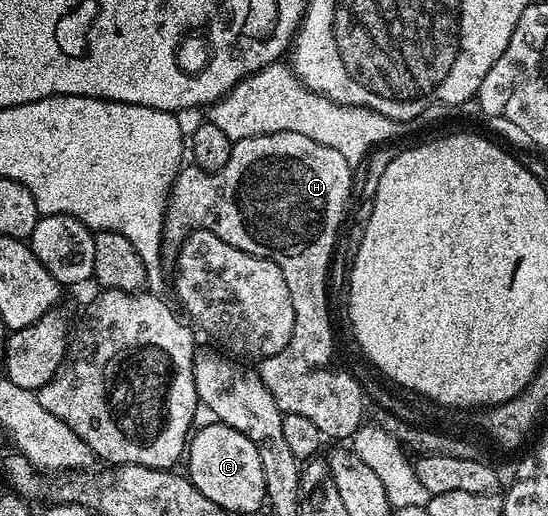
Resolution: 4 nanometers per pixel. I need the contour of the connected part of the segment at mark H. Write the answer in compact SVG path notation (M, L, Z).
M269 133L234 141L229 162L225 162L219 172L203 172L194 166L180 168L163 213L164 249L177 250L193 231L193 226L209 226L209 231L217 234L221 242L229 242L237 246L237 250L252 252L254 256L272 260L281 266L281 274L285 274L289 298L293 302L293 334L285 350L258 361L257 371L284 414L301 414L309 418L324 437L331 439L332 436L335 442L350 441L365 420L362 386L347 372L330 372L318 356L318 352L331 352L335 348L331 308L327 305L331 256L335 253L335 241L341 235L352 195L353 167L337 150L303 134Z

